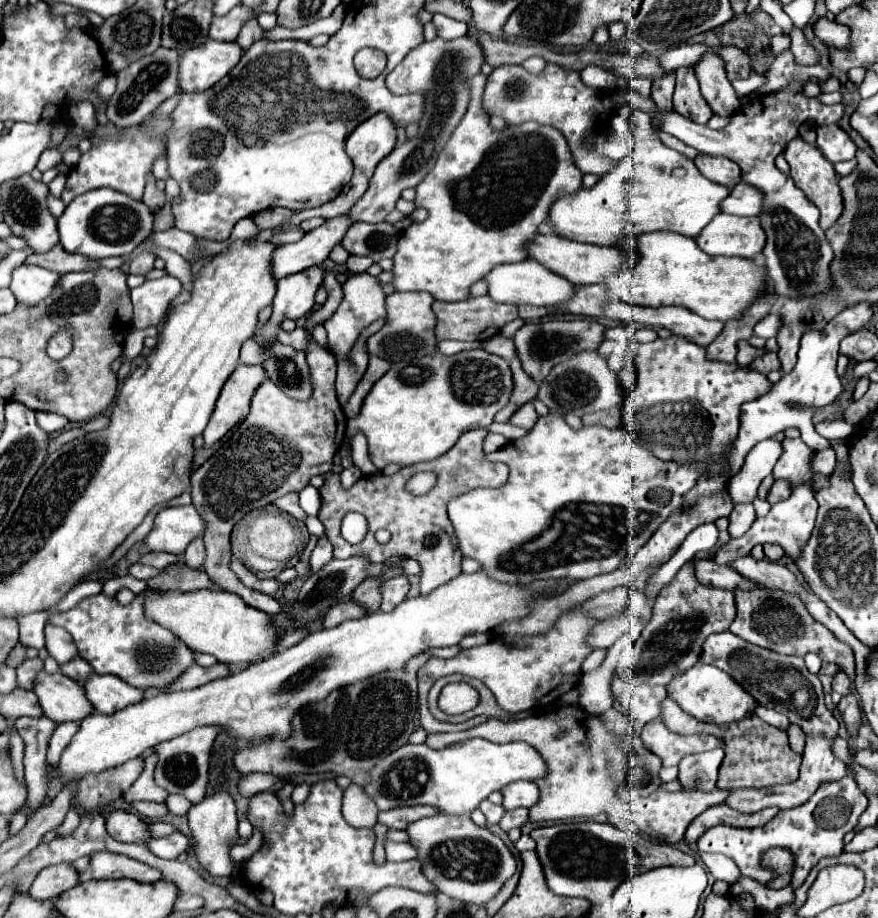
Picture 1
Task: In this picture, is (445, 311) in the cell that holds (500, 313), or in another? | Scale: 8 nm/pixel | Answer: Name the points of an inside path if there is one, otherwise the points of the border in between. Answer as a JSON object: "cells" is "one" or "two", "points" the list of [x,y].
{"cells":"one","points":[[446,312]]}

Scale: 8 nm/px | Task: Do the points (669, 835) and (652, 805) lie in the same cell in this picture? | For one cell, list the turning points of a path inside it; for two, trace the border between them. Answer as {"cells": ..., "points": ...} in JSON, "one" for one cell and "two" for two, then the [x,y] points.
{"cells":"one","points":[[662,819]]}

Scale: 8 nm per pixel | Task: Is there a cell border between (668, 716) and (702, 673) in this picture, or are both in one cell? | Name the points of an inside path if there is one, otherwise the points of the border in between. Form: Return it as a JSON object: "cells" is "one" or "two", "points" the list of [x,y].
{"cells":"two","points":[[668,695],[673,697],[673,700],[682,708],[682,711],[697,718],[697,720],[720,725]]}

